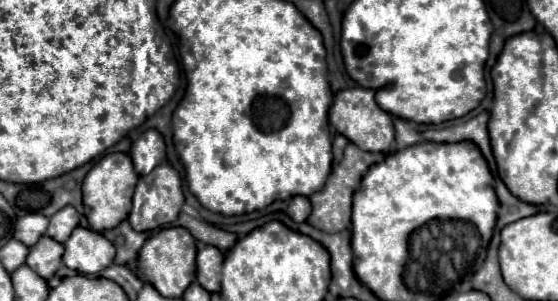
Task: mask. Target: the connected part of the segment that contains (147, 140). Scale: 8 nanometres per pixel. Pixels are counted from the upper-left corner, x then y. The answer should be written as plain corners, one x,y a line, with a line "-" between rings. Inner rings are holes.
149,129
145,131
131,147
131,159
135,165
137,175
147,175
151,173
153,167
165,161
165,143
159,131

